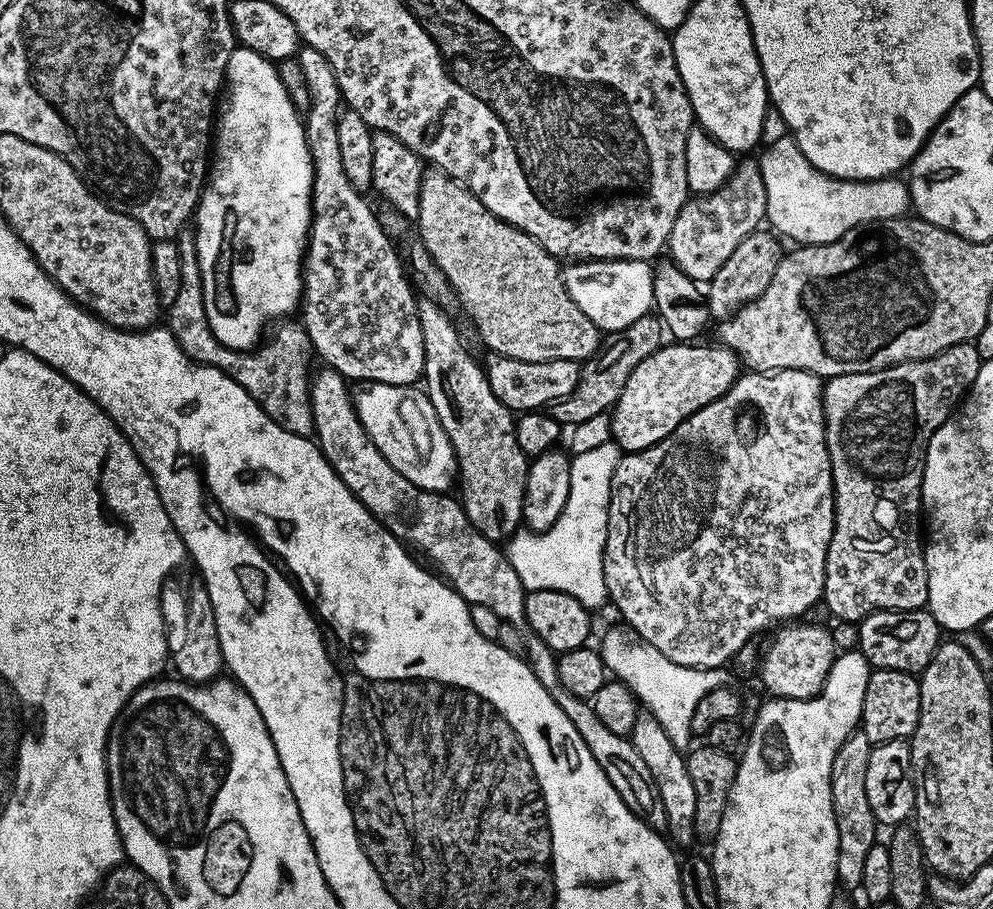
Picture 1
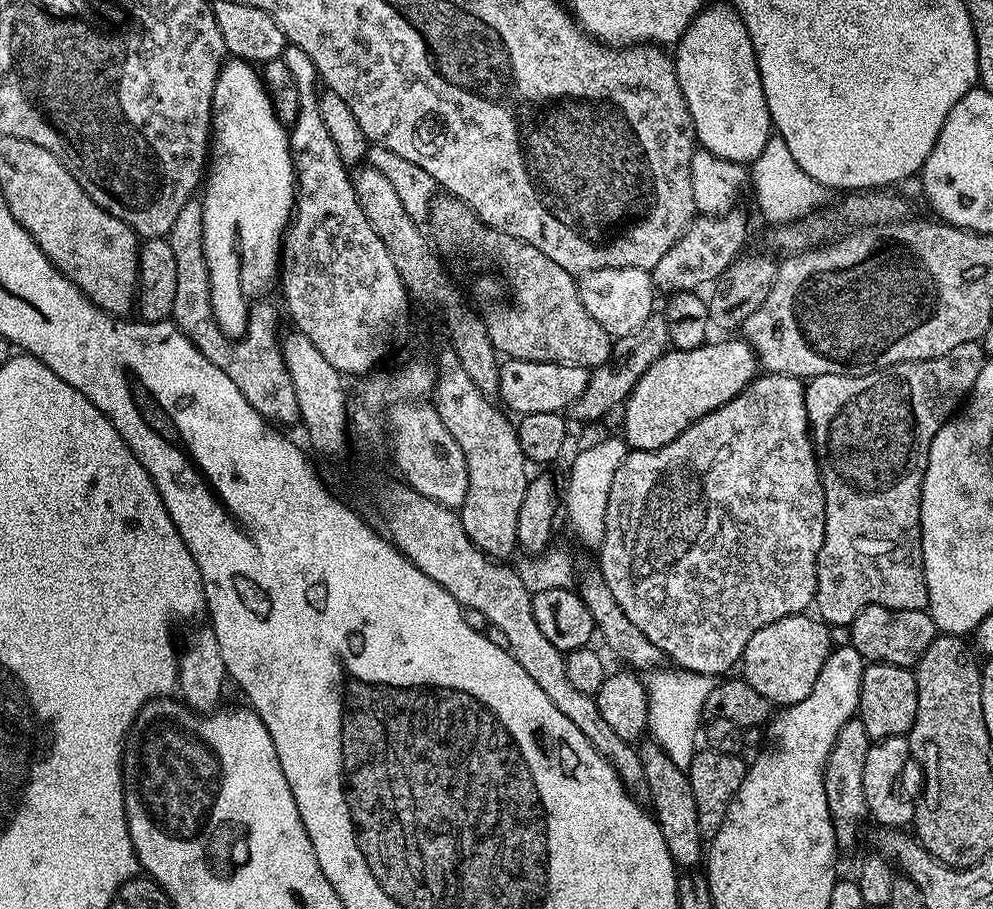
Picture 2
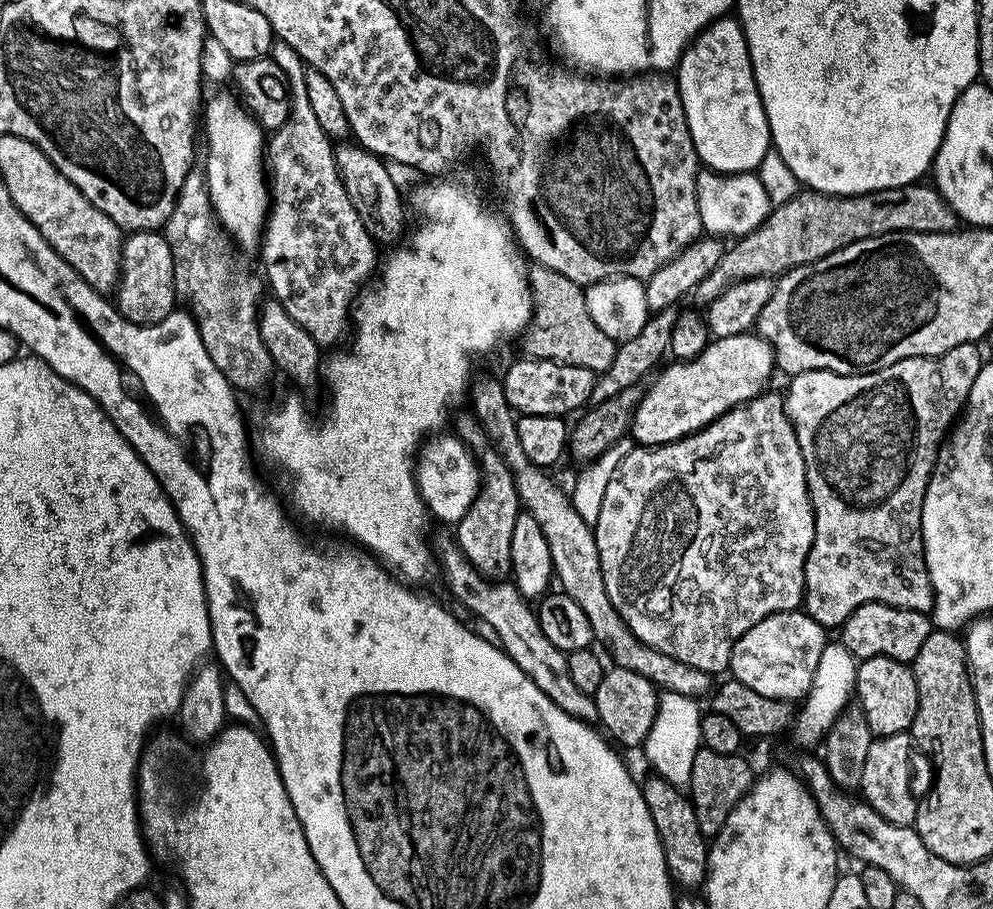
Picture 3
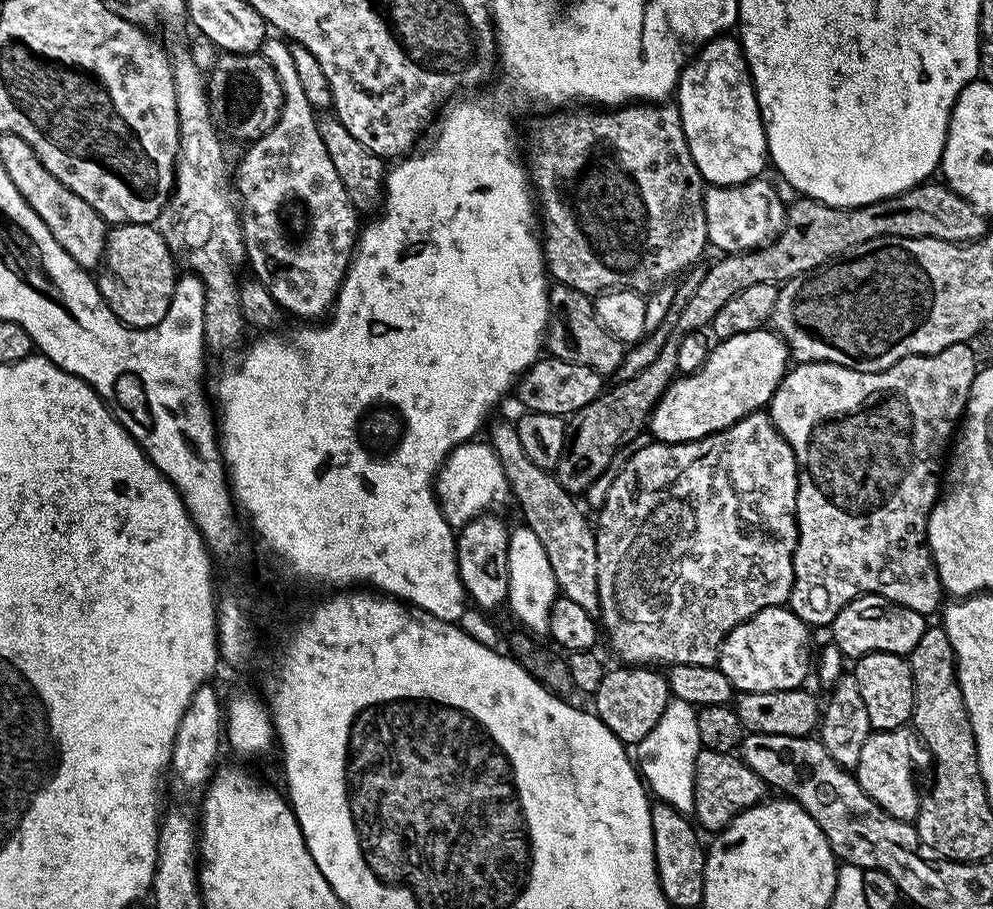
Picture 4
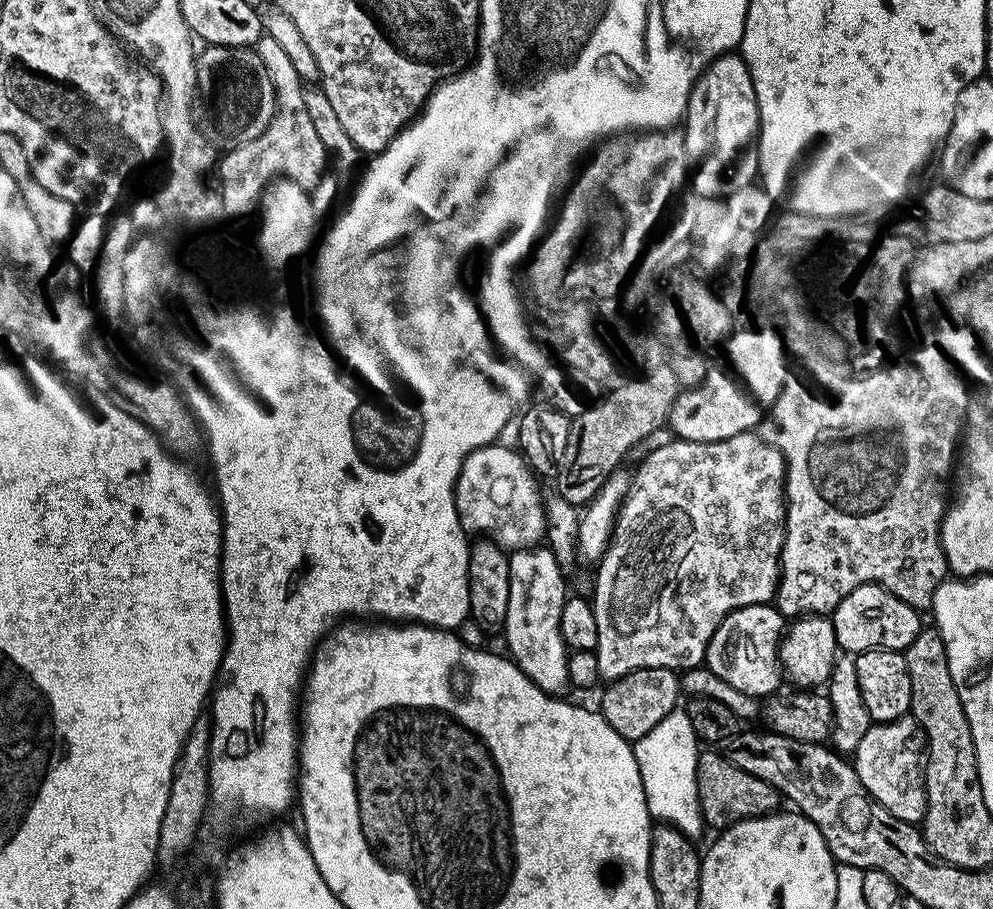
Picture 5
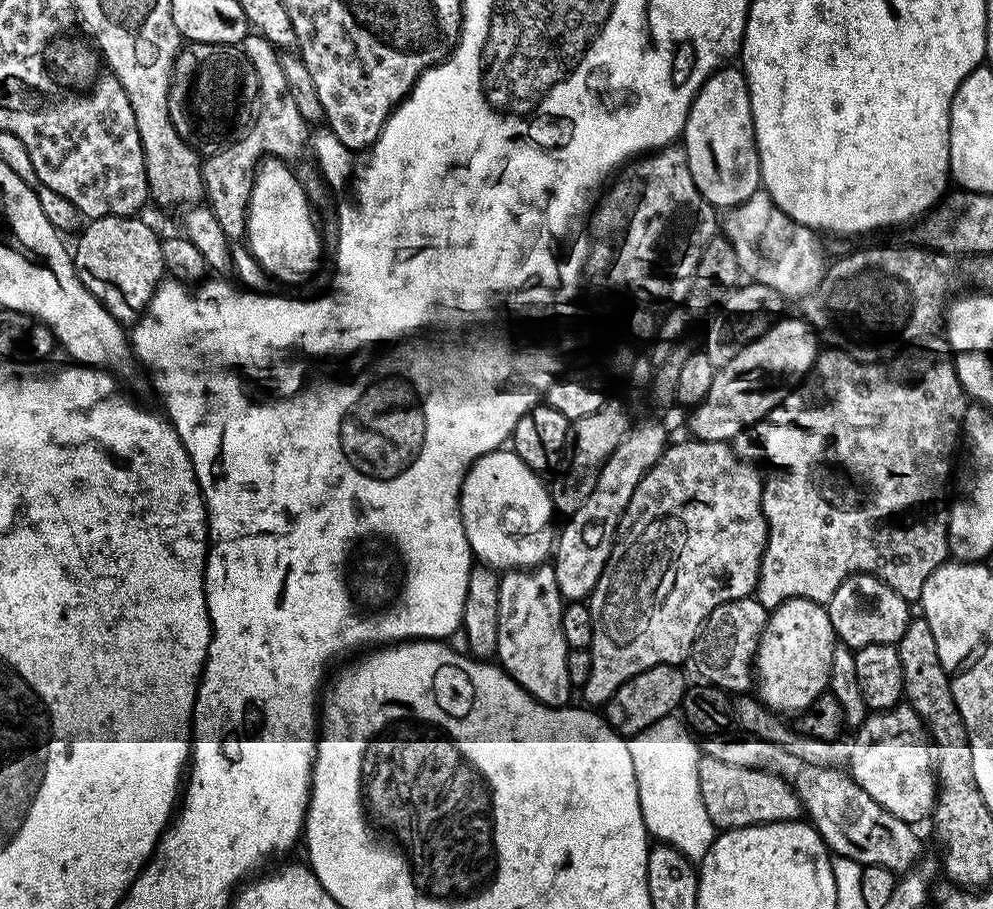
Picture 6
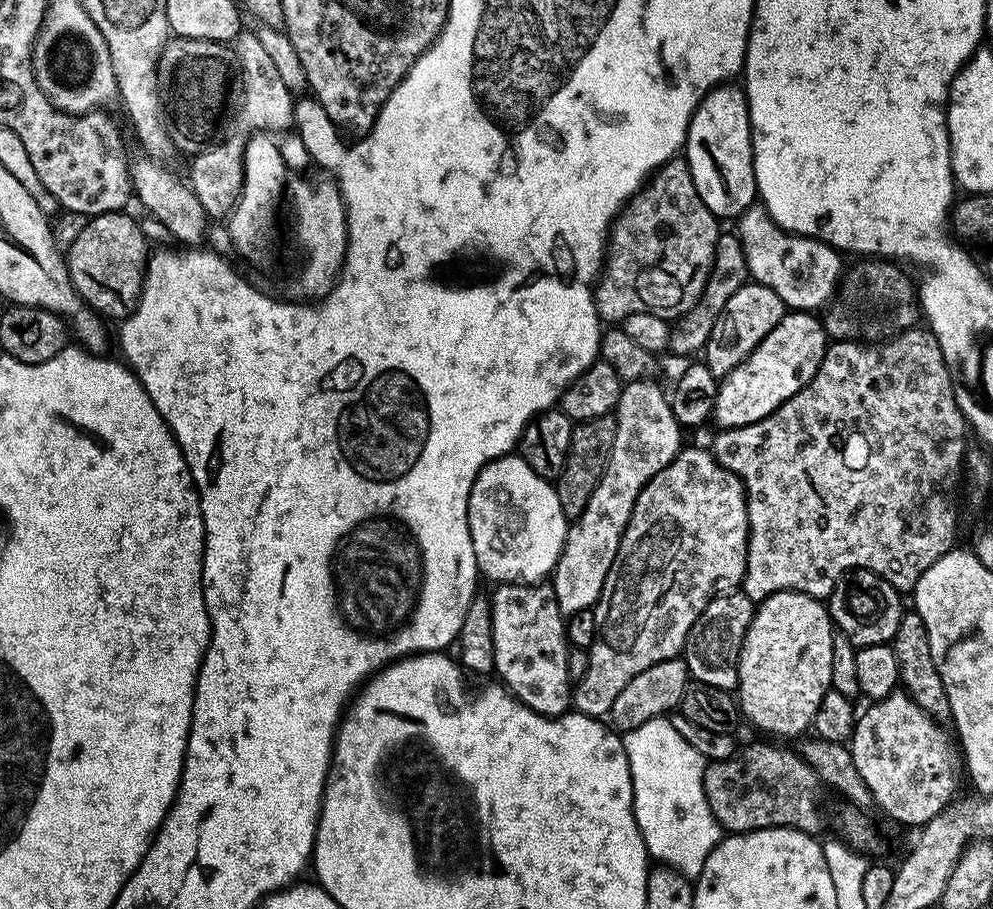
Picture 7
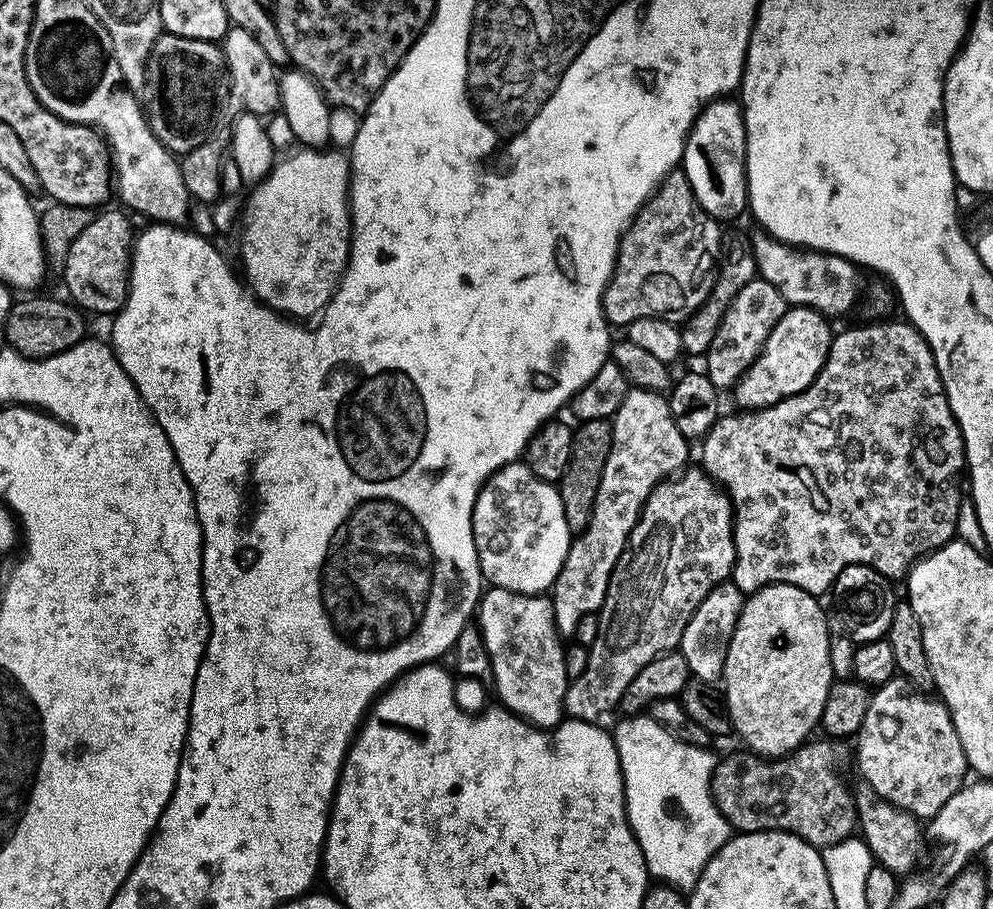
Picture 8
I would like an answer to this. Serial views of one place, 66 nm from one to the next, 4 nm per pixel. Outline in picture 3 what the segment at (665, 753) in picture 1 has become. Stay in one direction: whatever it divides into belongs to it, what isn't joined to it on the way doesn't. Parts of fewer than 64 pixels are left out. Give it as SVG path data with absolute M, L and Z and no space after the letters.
M655 774L649 777L648 781L643 781L642 791L646 798L646 806L650 810L650 818L654 818L654 830L658 830L658 838L662 842L662 854L666 858L668 875L681 889L699 889L708 878L710 844L702 830L698 830L698 818L694 818L692 801L670 781Z

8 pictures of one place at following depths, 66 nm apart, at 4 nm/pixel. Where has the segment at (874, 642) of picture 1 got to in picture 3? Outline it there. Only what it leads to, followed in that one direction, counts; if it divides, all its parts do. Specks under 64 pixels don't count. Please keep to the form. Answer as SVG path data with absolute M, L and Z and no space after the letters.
M870 602L858 606L850 618L841 627L841 641L852 655L865 660L875 656L885 656L911 662L916 659L918 650L922 650L922 642L934 630L934 625L925 613L915 612L909 608L895 608L889 604Z

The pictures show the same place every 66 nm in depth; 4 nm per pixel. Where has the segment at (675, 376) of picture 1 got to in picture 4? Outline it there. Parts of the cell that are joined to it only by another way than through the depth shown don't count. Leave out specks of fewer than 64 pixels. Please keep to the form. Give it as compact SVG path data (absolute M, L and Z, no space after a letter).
M767 327L755 328L742 334L734 334L730 338L711 345L706 362L696 372L677 375L654 406L646 425L647 431L653 432L655 439L661 444L685 444L691 440L700 440L704 436L712 436L738 422L751 412L759 412L771 401L776 387L784 379L790 367L788 347Z

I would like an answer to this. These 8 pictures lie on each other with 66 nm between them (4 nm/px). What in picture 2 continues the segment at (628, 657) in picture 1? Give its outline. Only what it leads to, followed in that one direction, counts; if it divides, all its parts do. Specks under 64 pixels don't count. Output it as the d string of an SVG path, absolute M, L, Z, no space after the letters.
M652 670L647 673L648 732L651 739L672 759L674 766L687 770L698 751L698 733L702 728L702 713L706 694L718 682L715 676L685 670Z

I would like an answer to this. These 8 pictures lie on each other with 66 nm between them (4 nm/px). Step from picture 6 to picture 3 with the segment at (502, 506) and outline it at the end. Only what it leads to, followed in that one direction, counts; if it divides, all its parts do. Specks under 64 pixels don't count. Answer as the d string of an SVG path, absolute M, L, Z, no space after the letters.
M433 434L421 443L414 457L414 471L416 474L416 489L424 500L424 506L433 517L436 516L442 523L454 526L470 510L474 498L480 489L480 469L474 463L474 457L467 444L459 435L444 436L445 434Z

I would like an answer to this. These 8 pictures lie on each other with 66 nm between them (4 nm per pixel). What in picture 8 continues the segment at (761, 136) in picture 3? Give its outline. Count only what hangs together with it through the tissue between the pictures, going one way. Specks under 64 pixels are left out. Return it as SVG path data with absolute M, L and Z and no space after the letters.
M732 98L712 101L700 112L684 143L682 170L694 190L694 198L717 222L745 215L748 208L746 174L746 126L744 109Z

